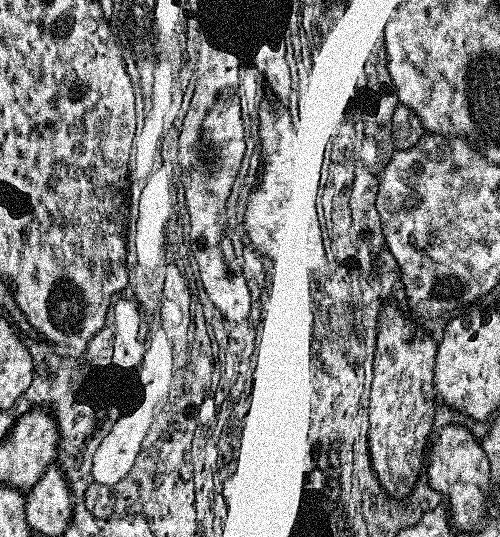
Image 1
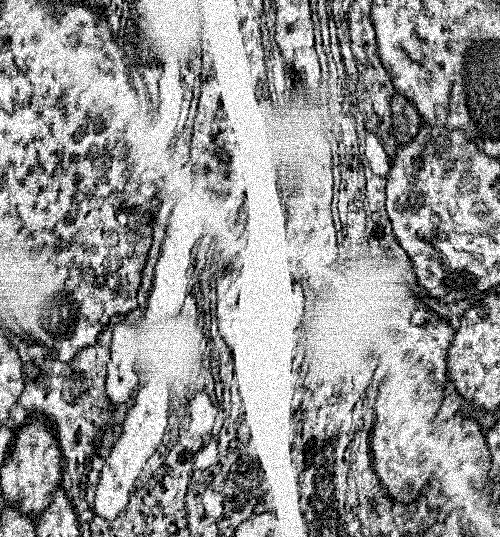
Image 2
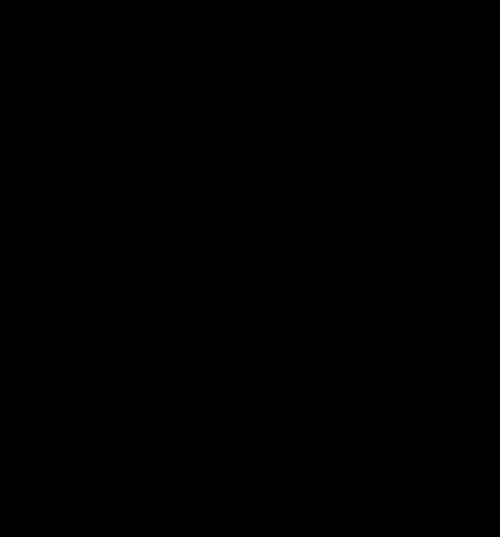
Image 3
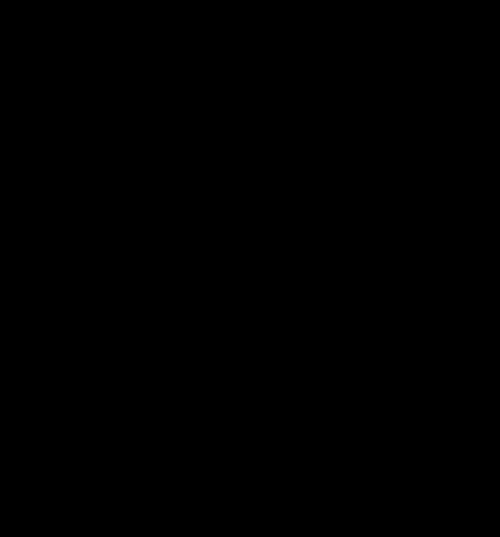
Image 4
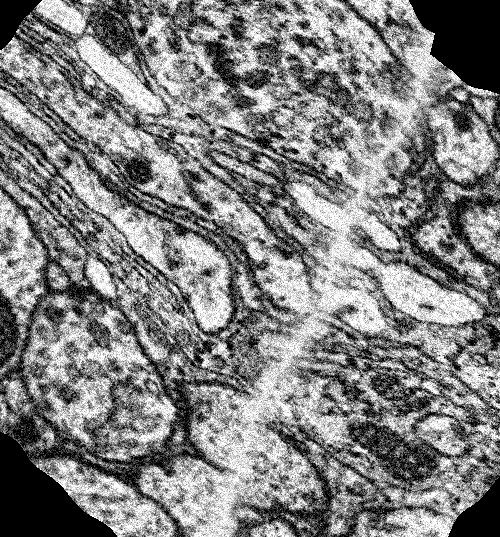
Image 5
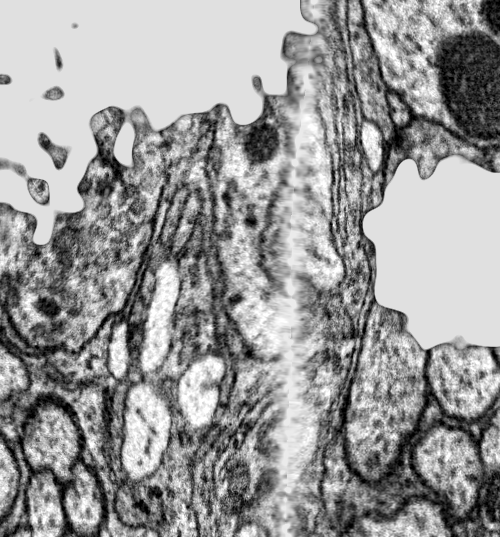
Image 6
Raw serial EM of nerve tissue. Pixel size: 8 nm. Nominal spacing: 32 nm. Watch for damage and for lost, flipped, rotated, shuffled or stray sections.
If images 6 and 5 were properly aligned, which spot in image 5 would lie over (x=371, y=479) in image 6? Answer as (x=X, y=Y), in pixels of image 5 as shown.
(x=322, y=503)

